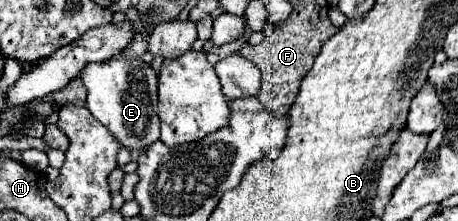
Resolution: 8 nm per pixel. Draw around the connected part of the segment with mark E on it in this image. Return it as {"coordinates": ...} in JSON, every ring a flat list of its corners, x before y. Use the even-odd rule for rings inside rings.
{"coordinates":[[129,49,101,63,87,63,81,71,81,81,87,89,85,107,103,123,127,149,145,149,159,139,157,117,157,73,141,57,133,57]]}

